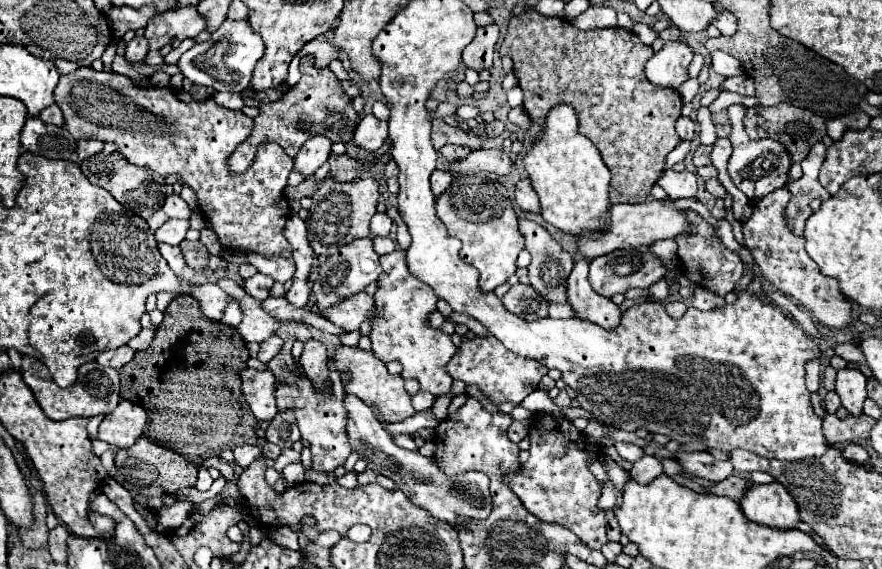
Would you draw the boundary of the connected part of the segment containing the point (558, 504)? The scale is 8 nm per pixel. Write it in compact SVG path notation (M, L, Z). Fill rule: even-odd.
M540 412L534 414L532 420L534 422L528 430L530 460L522 464L520 472L508 474L504 482L516 492L526 510L532 512L536 518L568 528L584 544L594 550L600 550L608 542L608 538L604 528L604 512L598 510L600 486L588 470L588 464L600 458L598 452L602 448L598 444L588 442L584 438L584 432L580 432L566 418Z

